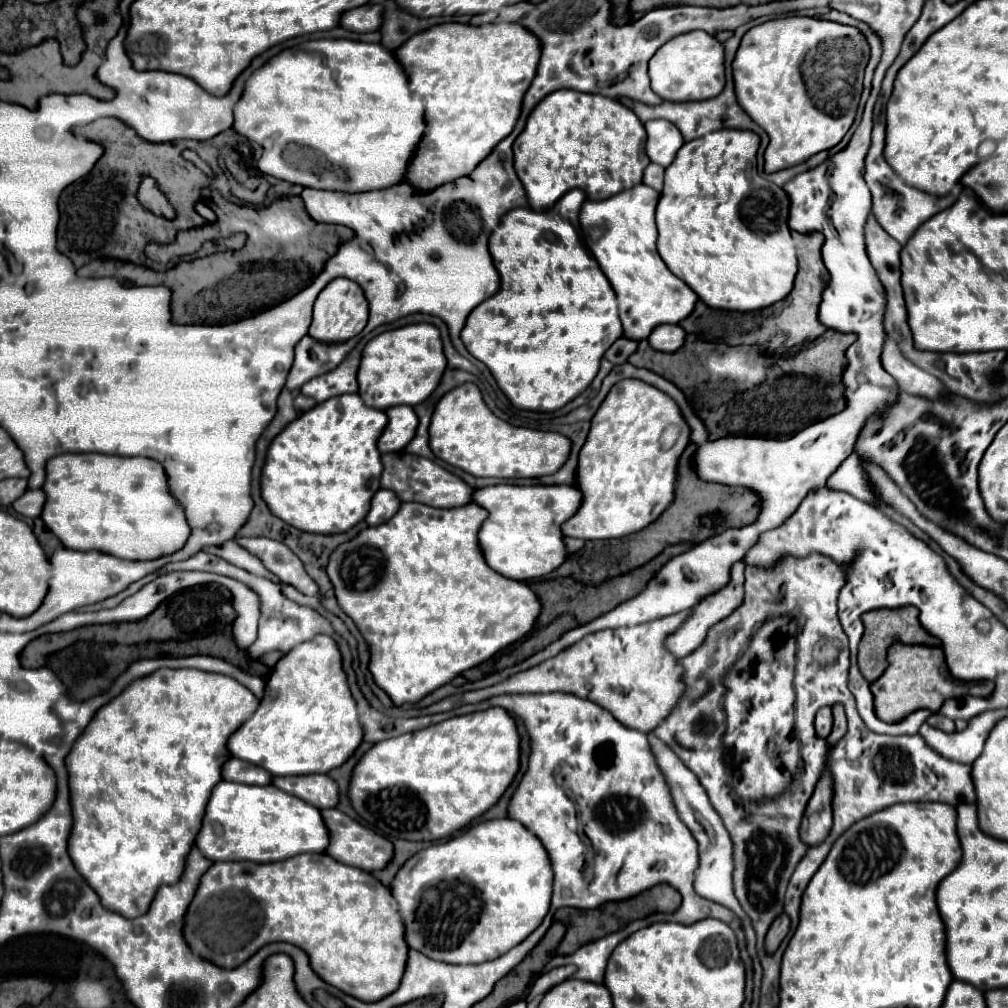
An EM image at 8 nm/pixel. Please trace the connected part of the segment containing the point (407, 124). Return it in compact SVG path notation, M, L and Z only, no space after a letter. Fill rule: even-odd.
M349 39L307 41L283 49L253 71L235 105L233 129L263 147L261 171L277 179L313 189L349 193L385 189L403 179L407 159L411 159L425 131L425 105L415 95L417 89L407 83L395 55L379 43Z

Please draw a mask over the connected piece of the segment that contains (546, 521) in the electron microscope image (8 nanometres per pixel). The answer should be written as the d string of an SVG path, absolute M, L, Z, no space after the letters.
M489 485L475 489L471 501L489 513L479 529L479 549L483 549L485 563L493 571L509 579L525 581L543 577L565 561L567 553L559 525L569 519L581 503L575 485Z

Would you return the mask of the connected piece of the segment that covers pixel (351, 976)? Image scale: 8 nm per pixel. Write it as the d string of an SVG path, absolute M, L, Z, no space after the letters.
M303 853L267 865L213 863L183 917L183 939L201 959L221 969L235 969L267 943L287 941L307 951L311 969L325 983L359 1001L393 993L407 959L403 921L389 887L325 853Z

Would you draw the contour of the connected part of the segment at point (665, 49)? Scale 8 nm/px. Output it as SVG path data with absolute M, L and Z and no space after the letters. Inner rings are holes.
M705 31L681 33L669 39L649 61L651 87L661 99L701 101L719 95L725 83L723 45Z

